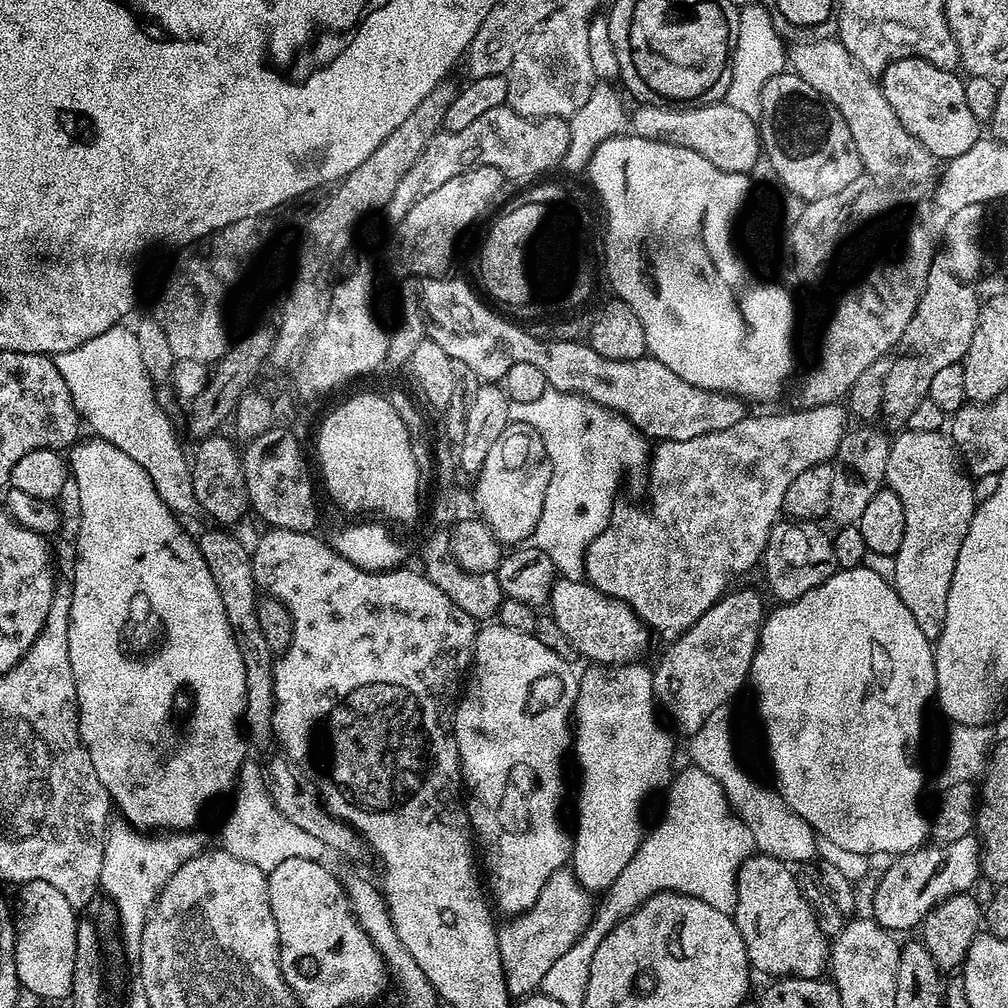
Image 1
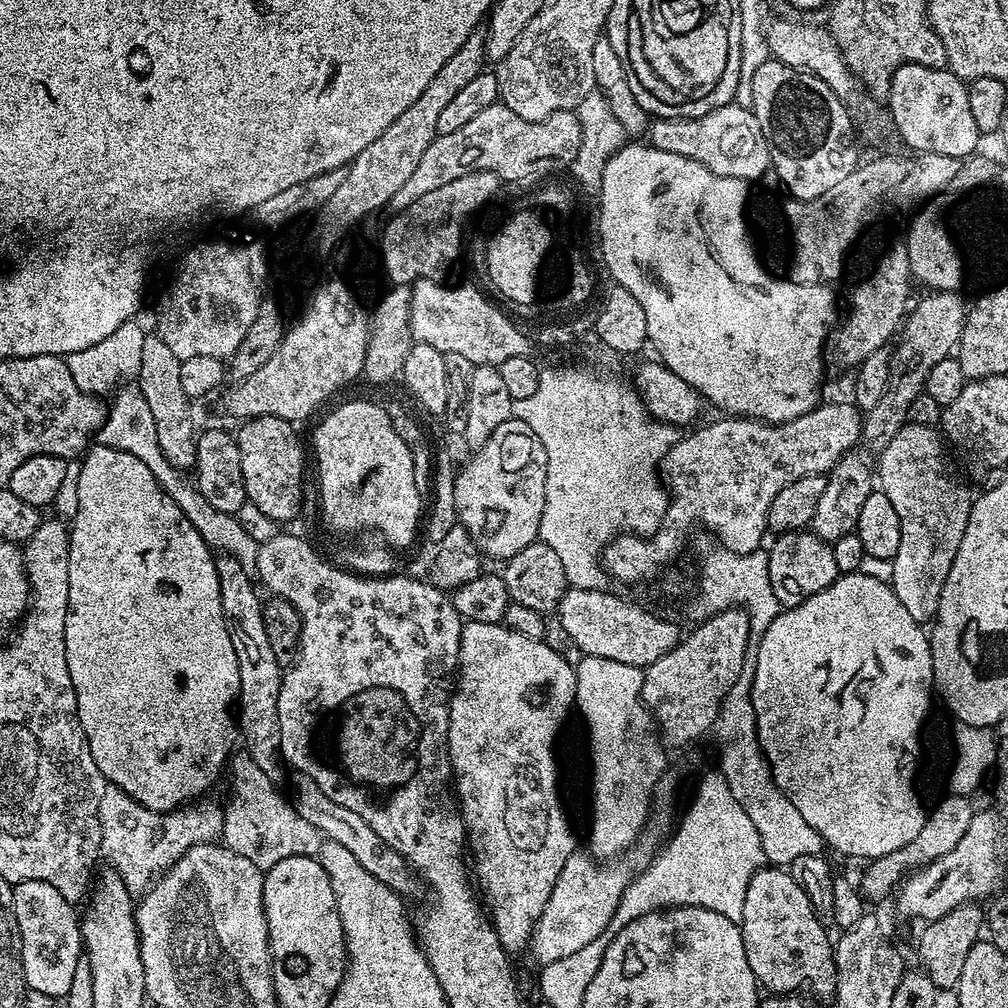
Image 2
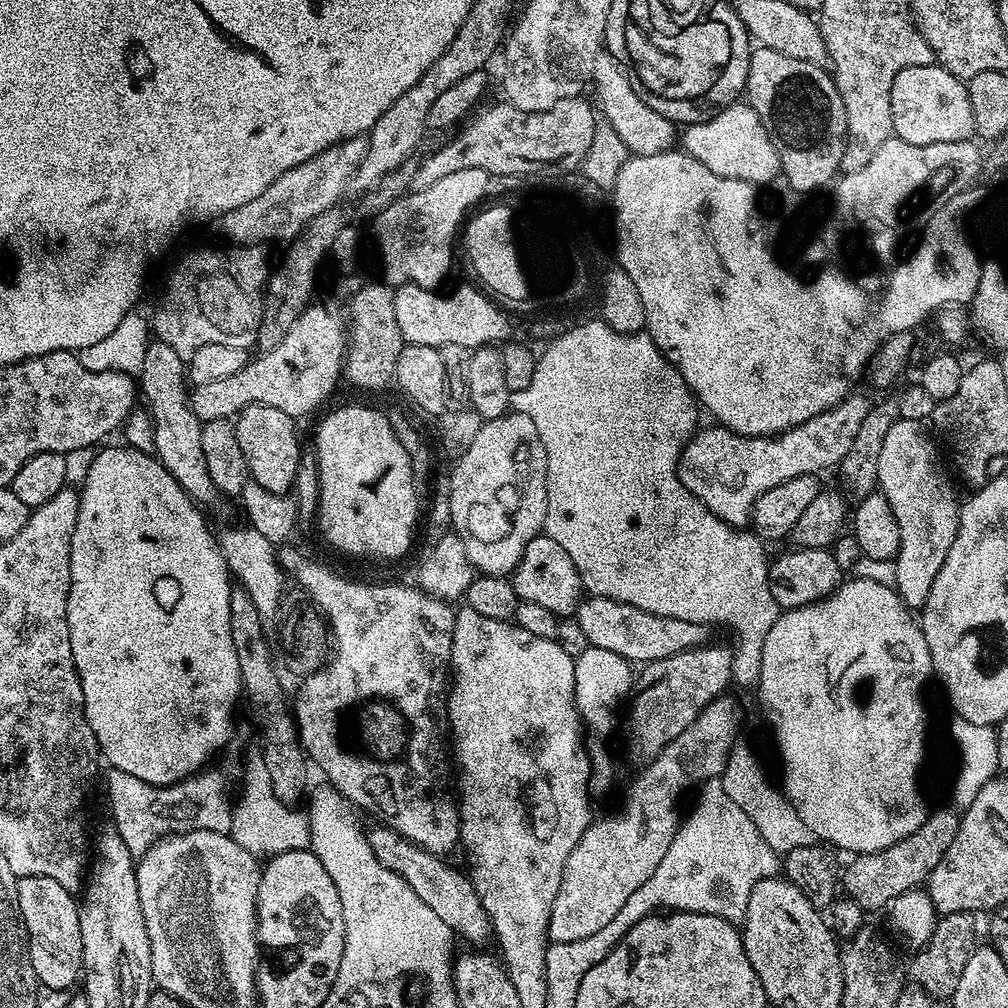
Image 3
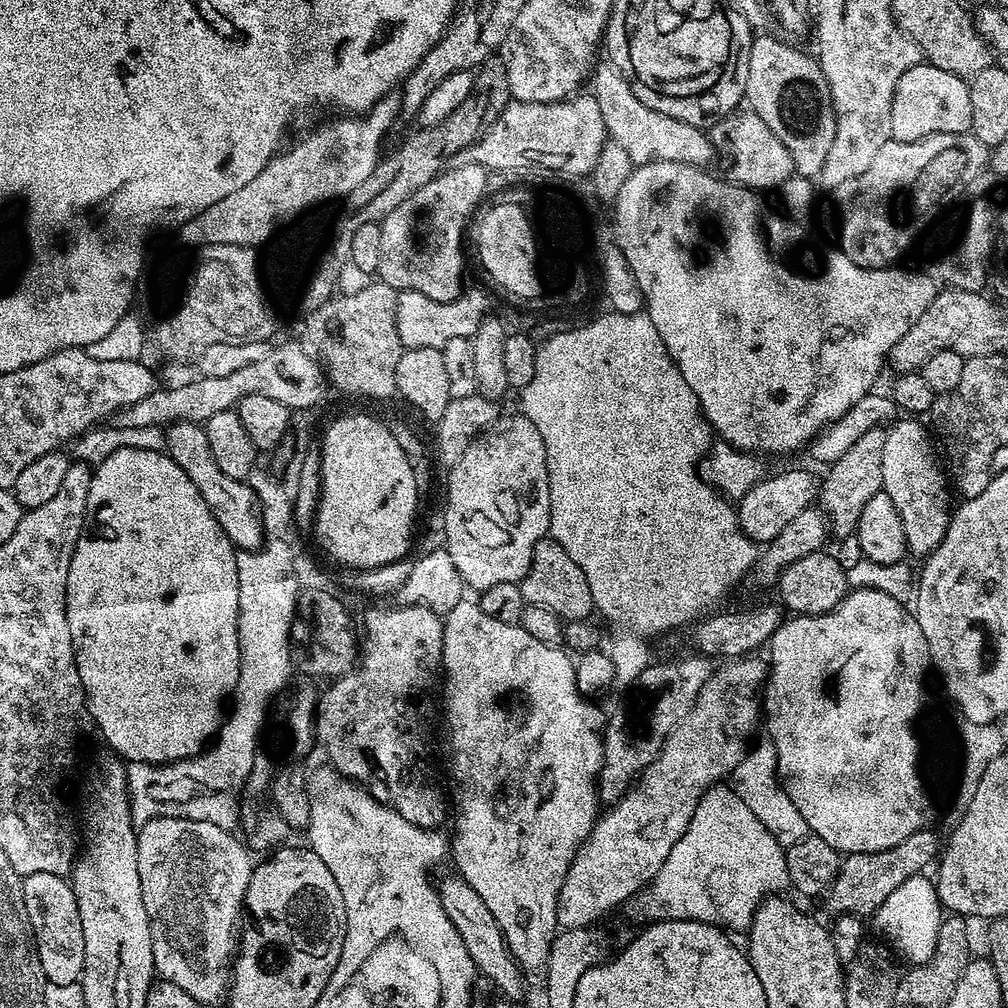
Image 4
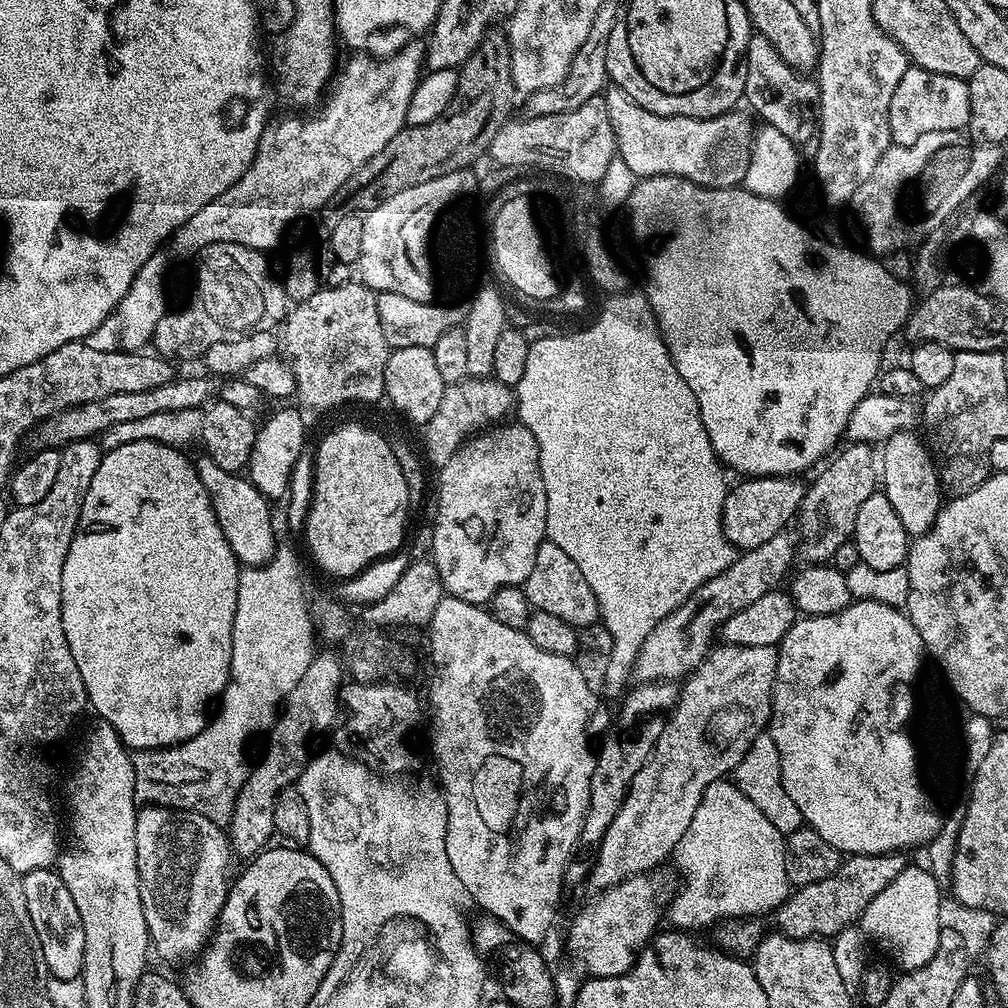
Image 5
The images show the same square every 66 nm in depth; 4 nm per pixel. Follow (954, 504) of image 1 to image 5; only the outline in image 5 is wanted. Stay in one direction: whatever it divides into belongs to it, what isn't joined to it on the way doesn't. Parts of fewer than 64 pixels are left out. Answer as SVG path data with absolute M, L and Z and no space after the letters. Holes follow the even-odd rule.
M915 431L899 432L882 444L882 491L886 498L890 498L890 506L894 506L902 526L906 526L912 538L930 531L942 507L942 489L940 475L936 473L936 461L932 459L927 443L916 435Z

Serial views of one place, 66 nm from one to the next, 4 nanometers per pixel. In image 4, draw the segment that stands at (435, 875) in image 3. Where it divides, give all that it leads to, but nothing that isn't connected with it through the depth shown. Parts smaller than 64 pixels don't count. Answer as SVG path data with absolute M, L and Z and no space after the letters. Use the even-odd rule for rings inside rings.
M451 874L442 882L439 881L437 892L446 916L458 930L471 961L474 962L477 973L484 979L490 980L507 999L516 1000L523 997L524 980L523 973L517 962L508 954L508 947L501 932L501 927L494 919L494 914L487 909L486 902L482 900L474 888L470 886L458 874Z

